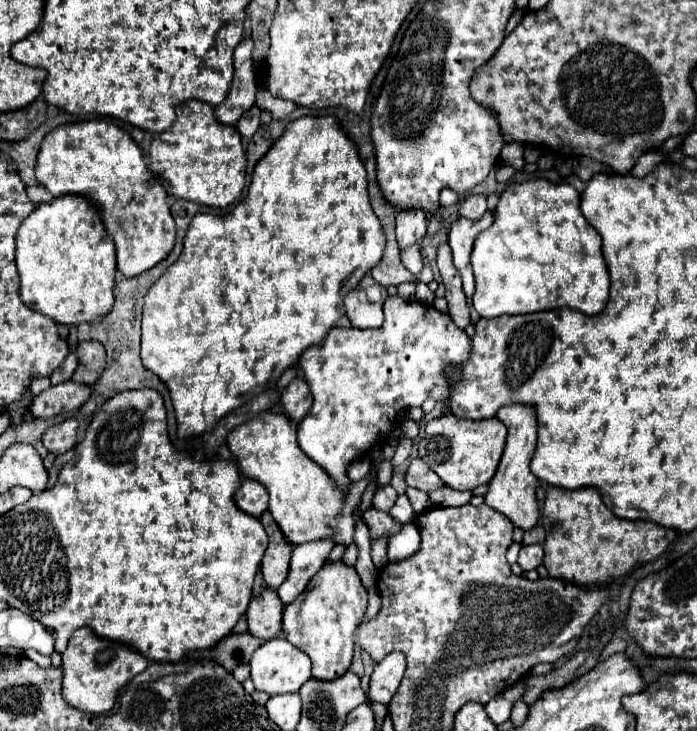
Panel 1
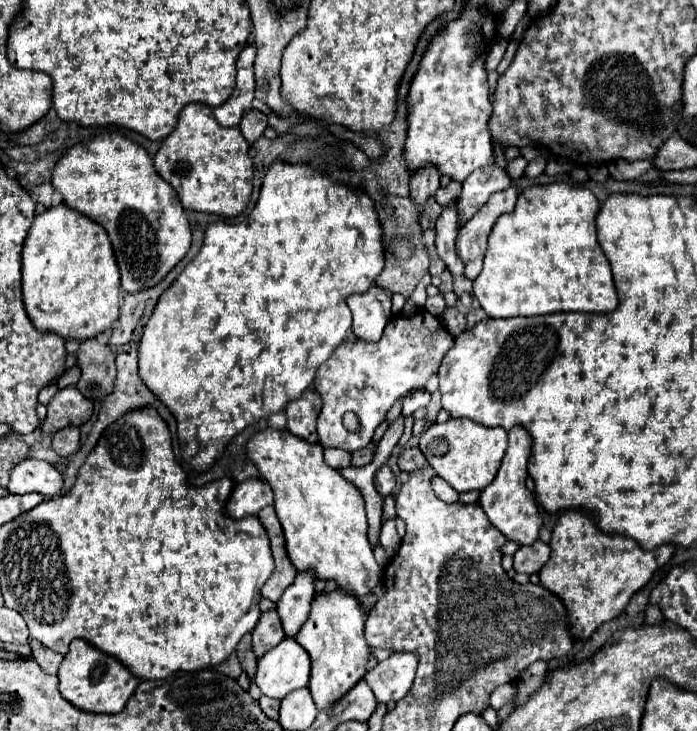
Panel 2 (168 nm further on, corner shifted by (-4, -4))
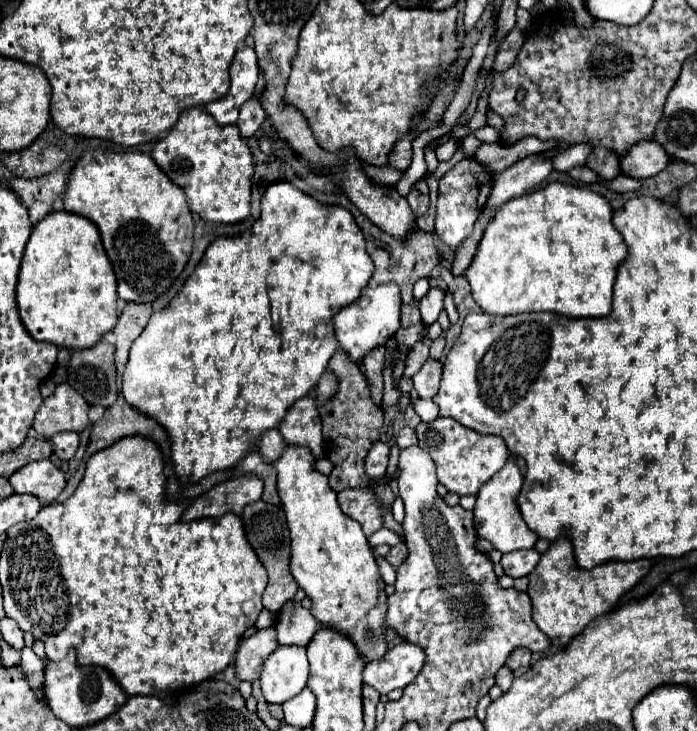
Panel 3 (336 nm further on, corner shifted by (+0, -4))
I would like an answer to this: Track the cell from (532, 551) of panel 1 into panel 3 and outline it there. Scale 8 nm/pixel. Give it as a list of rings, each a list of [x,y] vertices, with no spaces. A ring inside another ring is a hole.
[[[527,549],[527,551],[515,551],[515,553],[507,553],[501,559],[501,565],[505,569],[505,575],[517,579],[517,577],[525,577],[529,575],[537,563],[539,563],[539,551],[537,549]]]

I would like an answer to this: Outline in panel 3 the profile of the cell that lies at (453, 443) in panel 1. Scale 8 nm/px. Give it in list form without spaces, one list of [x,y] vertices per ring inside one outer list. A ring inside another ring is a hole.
[[[437,417],[431,423],[419,423],[417,437],[419,447],[425,449],[437,465],[439,483],[443,483],[447,491],[453,491],[457,495],[477,495],[479,487],[487,483],[505,465],[509,457],[507,445],[501,437],[481,435],[477,431],[471,431],[469,427],[463,427],[451,417]]]

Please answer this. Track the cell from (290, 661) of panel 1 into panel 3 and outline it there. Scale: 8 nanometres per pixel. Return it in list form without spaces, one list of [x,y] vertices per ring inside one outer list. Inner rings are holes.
[[[277,647],[265,661],[261,671],[261,691],[269,703],[285,703],[305,689],[309,663],[305,647]]]

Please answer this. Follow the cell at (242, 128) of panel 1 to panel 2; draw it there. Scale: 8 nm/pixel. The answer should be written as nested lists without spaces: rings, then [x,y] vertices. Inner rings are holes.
[[[251,109],[251,111],[247,111],[247,115],[243,115],[243,119],[239,123],[239,129],[243,131],[243,137],[249,143],[253,143],[263,135],[267,125],[269,125],[267,115],[263,111],[259,111],[259,109]]]

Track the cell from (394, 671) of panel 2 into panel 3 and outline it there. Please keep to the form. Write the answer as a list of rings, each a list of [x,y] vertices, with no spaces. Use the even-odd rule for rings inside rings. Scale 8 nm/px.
[[[403,641],[391,647],[381,659],[369,661],[363,669],[363,681],[381,695],[387,695],[393,689],[405,689],[417,677],[423,663],[423,649]]]

